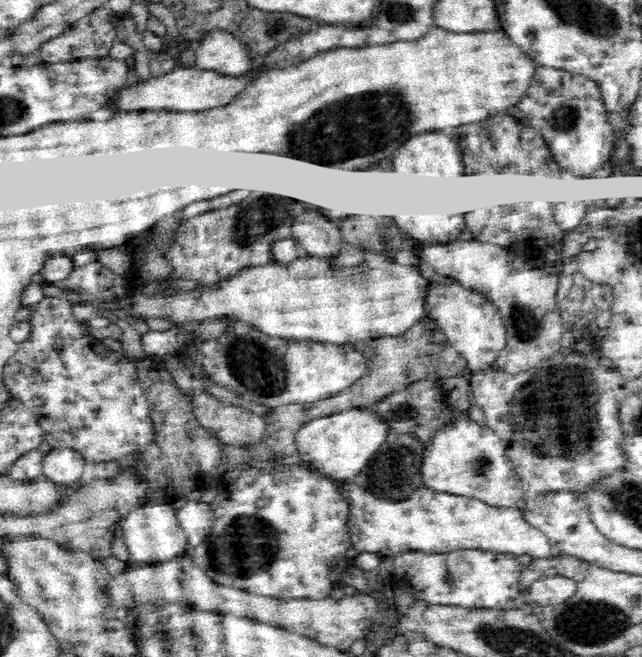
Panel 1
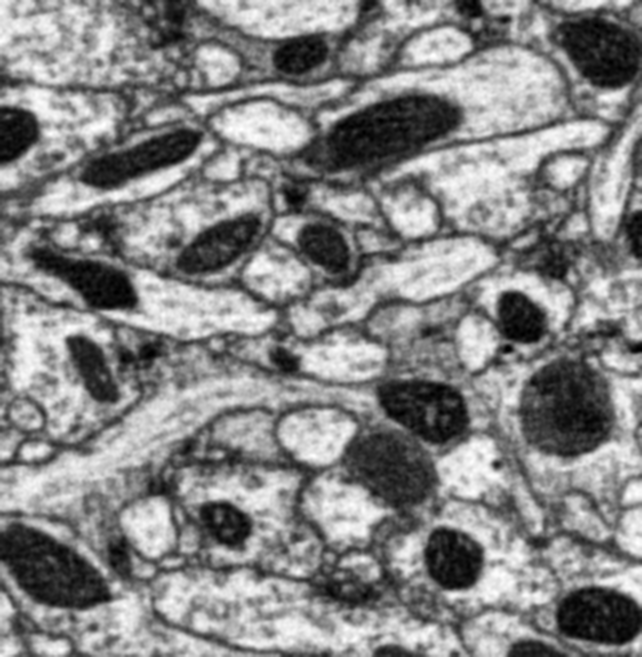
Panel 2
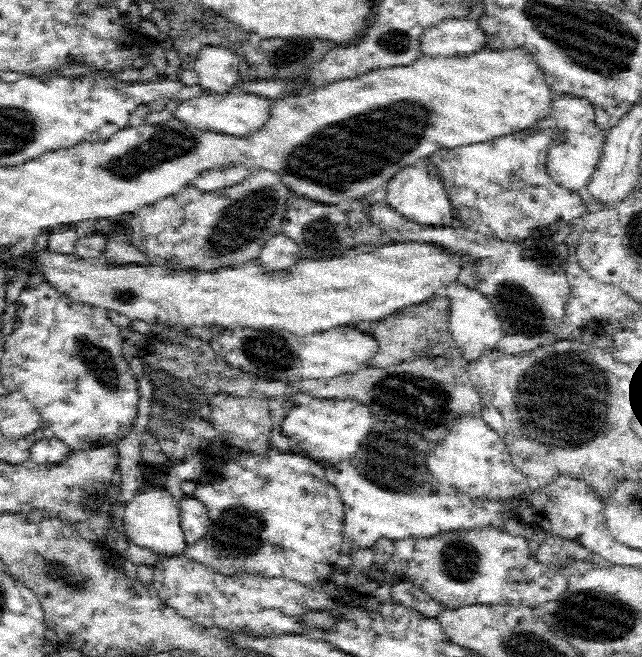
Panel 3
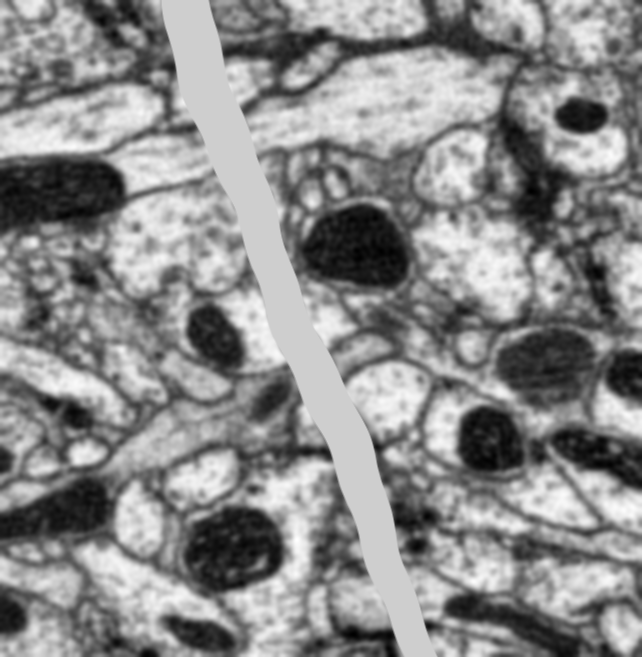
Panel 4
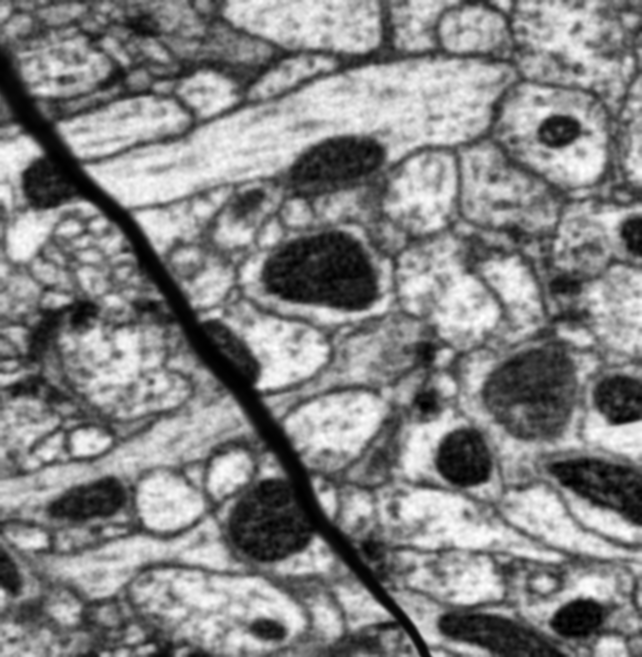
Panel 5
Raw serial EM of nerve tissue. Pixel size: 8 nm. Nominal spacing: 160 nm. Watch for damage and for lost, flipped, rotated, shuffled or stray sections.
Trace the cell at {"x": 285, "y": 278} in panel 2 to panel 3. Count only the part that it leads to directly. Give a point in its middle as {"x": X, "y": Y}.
{"x": 281, "y": 252}

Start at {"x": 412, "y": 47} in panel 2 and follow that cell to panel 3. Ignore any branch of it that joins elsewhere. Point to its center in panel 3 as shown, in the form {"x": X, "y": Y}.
{"x": 458, "y": 36}

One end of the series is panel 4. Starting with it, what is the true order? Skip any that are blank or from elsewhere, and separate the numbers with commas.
4, 5, 1, 3, 2

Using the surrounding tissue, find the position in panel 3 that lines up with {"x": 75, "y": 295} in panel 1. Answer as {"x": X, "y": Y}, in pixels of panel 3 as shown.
{"x": 75, "y": 272}

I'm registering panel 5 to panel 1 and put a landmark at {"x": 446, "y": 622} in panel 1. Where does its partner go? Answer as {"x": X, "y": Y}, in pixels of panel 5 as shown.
{"x": 436, "y": 623}

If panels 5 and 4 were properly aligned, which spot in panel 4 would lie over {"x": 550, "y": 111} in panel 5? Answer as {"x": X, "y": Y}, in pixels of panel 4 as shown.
{"x": 569, "y": 102}

